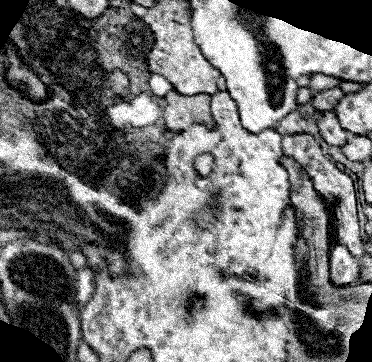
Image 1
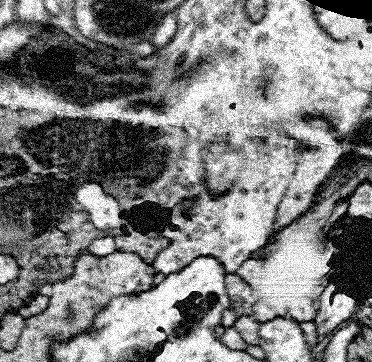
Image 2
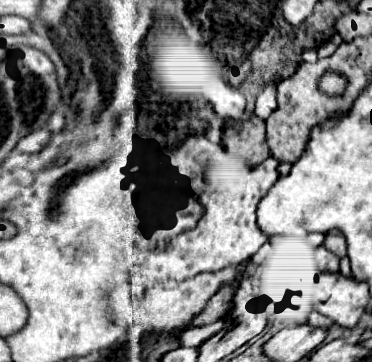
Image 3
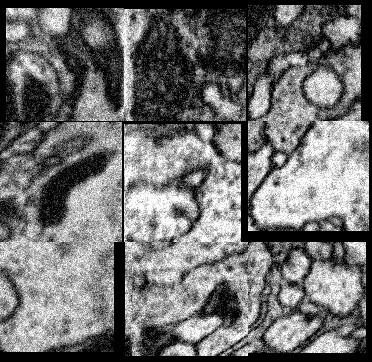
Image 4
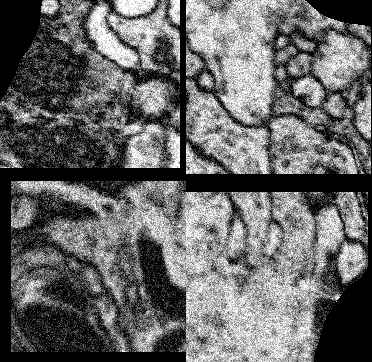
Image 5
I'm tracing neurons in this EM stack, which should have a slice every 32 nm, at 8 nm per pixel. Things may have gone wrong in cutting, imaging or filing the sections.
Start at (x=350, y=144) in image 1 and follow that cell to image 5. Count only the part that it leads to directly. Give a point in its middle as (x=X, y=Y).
(x=335, y=104)

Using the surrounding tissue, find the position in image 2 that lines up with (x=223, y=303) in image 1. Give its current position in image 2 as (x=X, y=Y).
(x=287, y=105)

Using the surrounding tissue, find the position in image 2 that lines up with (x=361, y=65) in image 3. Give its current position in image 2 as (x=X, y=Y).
(x=48, y=340)

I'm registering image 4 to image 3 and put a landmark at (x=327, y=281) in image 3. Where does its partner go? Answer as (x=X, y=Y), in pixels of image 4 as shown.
(x=320, y=272)

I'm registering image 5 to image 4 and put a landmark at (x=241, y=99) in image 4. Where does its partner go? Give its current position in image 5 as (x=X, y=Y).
(x=113, y=85)

